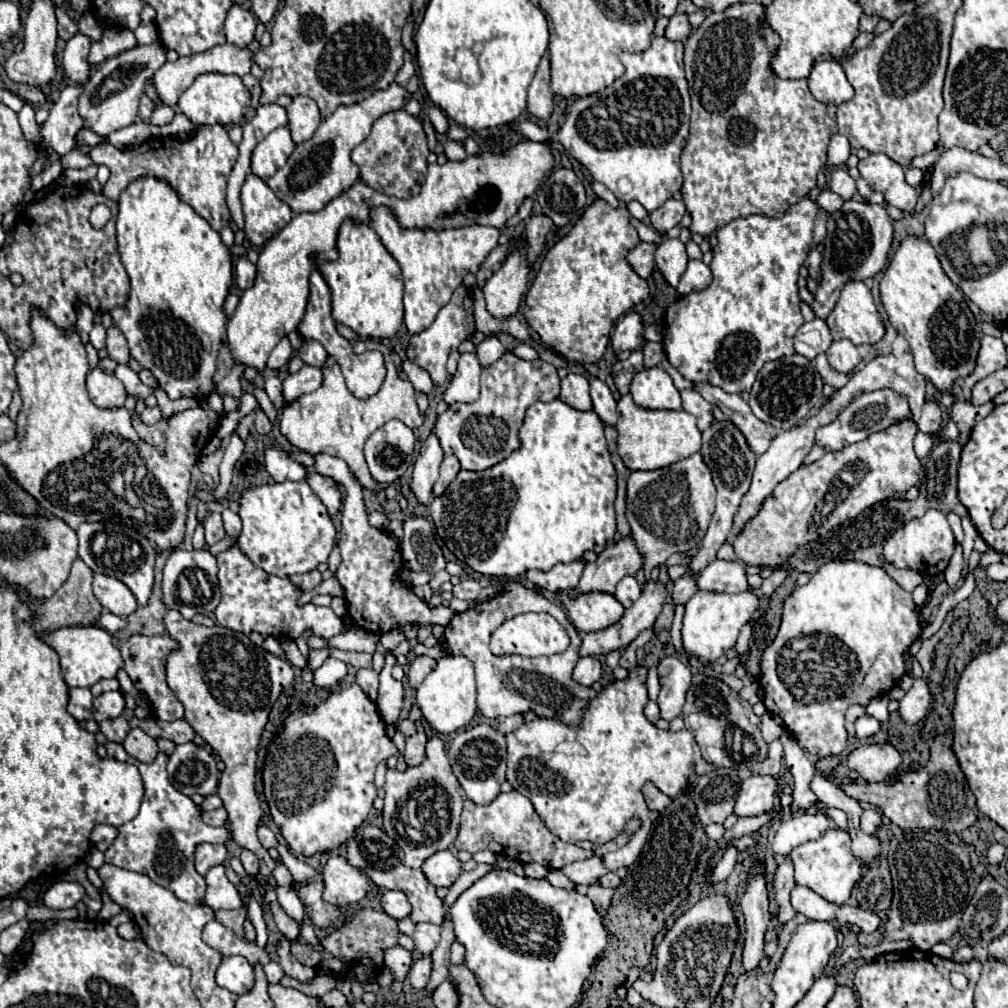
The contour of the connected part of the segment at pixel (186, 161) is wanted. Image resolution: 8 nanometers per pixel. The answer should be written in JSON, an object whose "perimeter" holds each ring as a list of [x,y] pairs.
{"perimeter":[[[199,126],[191,138],[179,140],[175,136],[169,138],[153,138],[143,142],[141,146],[119,150],[111,144],[97,147],[95,150],[95,164],[107,166],[111,170],[111,178],[103,186],[103,194],[111,200],[119,200],[121,192],[141,176],[157,176],[159,180],[167,182],[179,198],[189,204],[199,216],[203,216],[213,230],[223,230],[231,222],[231,212],[225,202],[227,178],[237,158],[237,146],[229,140],[227,130],[223,126]]]}

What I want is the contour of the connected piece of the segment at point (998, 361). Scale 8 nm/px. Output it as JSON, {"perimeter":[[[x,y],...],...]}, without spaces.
{"perimeter":[[[983,336],[981,338],[981,348],[977,354],[977,362],[975,362],[975,370],[961,380],[963,386],[963,394],[965,398],[969,398],[969,392],[973,388],[973,384],[977,384],[981,378],[987,378],[991,372],[1005,368],[1007,366],[1007,354],[1005,354],[1005,344],[999,338],[993,336]]]}

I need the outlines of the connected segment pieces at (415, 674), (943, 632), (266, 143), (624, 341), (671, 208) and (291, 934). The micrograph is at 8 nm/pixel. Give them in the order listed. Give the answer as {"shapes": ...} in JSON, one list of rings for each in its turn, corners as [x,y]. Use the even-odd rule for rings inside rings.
{"shapes":[[[[411,656],[411,662],[409,662],[409,670],[407,670],[407,680],[409,680],[409,686],[411,688],[417,688],[425,676],[435,668],[435,660],[429,658],[429,656]]],[[[955,608],[949,610],[948,615],[946,615],[946,621],[944,621],[940,631],[930,639],[925,640],[916,655],[916,658],[923,669],[923,676],[925,677],[933,667],[933,652],[935,645],[950,632],[950,628],[954,622],[954,609]]],[[[287,128],[273,130],[263,142],[259,142],[251,156],[251,174],[259,176],[261,180],[267,180],[273,176],[291,156],[295,150],[295,144],[291,140],[291,134]]],[[[627,312],[623,314],[617,324],[615,332],[611,336],[611,346],[615,352],[629,352],[643,348],[645,338],[643,338],[643,320],[637,312]]],[[[667,200],[661,208],[657,208],[655,212],[649,214],[651,218],[651,224],[653,228],[659,232],[659,234],[665,234],[669,232],[671,228],[679,226],[681,218],[685,216],[685,204],[681,200]]],[[[269,886],[267,888],[267,894],[265,894],[265,900],[269,900],[271,902],[271,914],[273,914],[273,922],[277,924],[277,928],[279,928],[279,932],[283,934],[289,940],[297,940],[299,938],[299,924],[283,910],[279,904],[277,904],[277,900],[275,900],[275,892],[273,892],[273,888]]]]}

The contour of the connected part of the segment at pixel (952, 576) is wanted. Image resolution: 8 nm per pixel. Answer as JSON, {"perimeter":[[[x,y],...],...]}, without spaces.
{"perimeter":[[[955,544],[955,554],[953,554],[947,570],[943,572],[945,582],[947,582],[951,588],[957,586],[957,582],[959,582],[959,578],[961,578],[961,570],[963,570],[963,548],[961,548],[961,544]]]}

